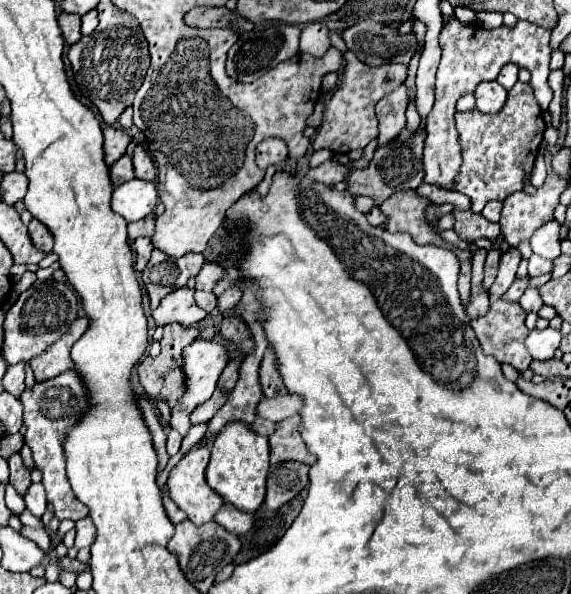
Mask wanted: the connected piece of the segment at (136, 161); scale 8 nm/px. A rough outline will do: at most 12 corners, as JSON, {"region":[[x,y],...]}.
{"region":[[135,147],[135,175],[145,181],[157,177],[157,167],[143,147]]}

